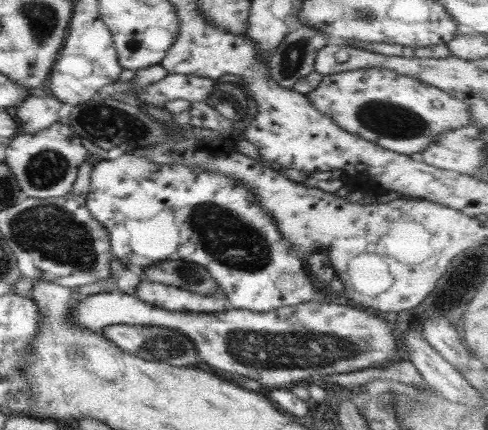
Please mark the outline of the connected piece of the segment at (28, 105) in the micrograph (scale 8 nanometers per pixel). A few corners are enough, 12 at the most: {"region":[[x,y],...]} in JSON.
{"region":[[51,94],[26,97],[16,107],[20,132],[60,120],[63,102]]}

